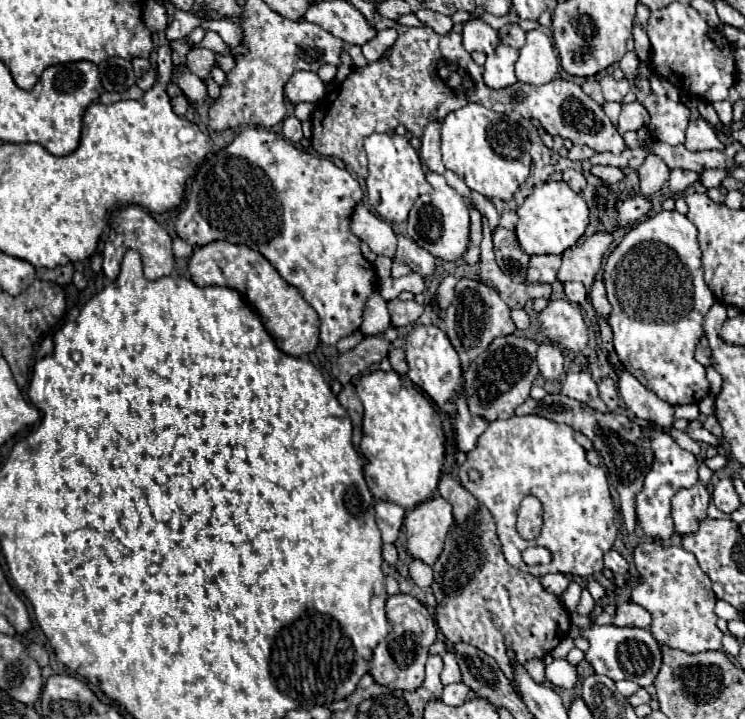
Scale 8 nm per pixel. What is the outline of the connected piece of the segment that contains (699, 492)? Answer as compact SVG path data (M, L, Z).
M697 482L691 488L679 490L671 498L671 514L675 520L675 530L681 536L697 530L697 524L707 516L709 498L711 496L701 482Z

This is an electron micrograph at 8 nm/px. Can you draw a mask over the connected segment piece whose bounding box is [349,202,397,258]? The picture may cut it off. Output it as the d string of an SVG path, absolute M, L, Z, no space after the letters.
M361 202L353 208L349 216L349 230L361 242L365 242L375 254L393 258L397 252L397 236L389 222L373 216Z

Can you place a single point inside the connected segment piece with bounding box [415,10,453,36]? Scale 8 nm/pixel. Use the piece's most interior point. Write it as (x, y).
(442, 24)

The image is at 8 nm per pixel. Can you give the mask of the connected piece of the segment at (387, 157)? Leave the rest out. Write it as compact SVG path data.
M371 134L365 138L365 152L369 158L369 178L367 178L367 198L371 206L389 222L401 224L407 220L413 202L431 192L429 182L425 180L423 164L419 154L413 150L407 136L401 134Z

